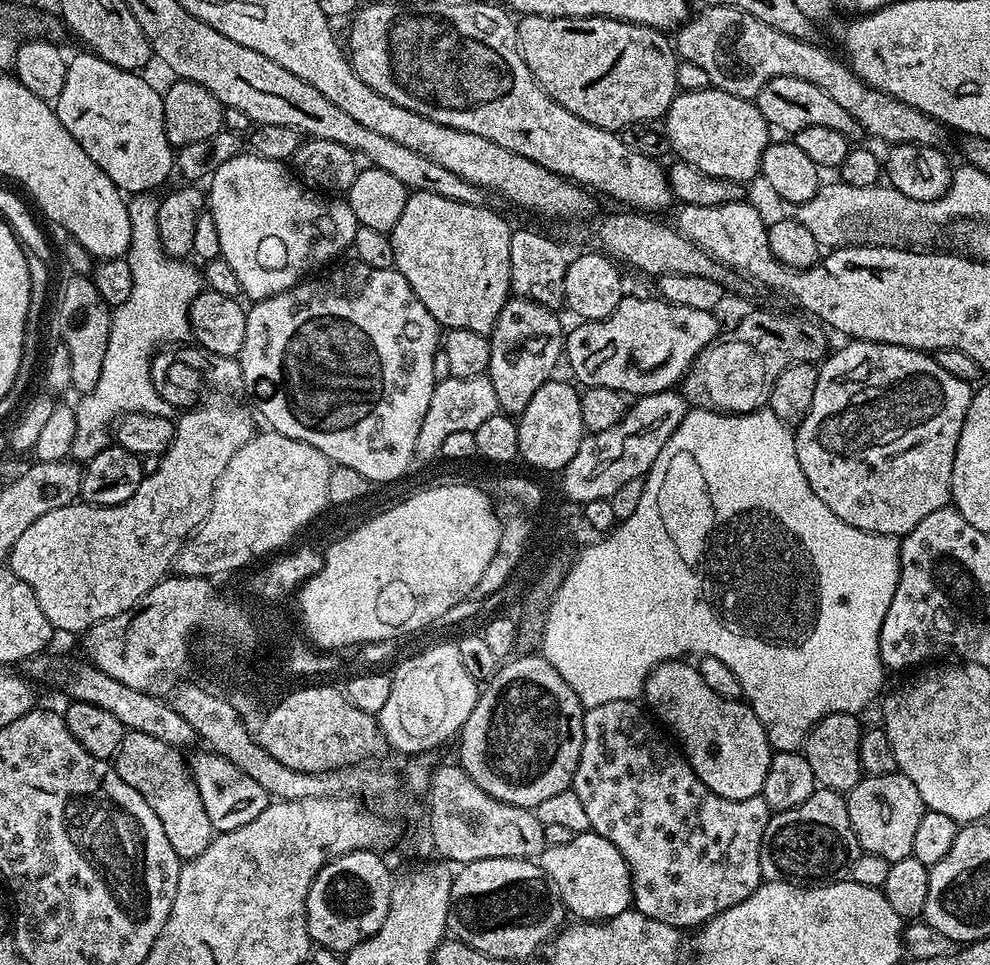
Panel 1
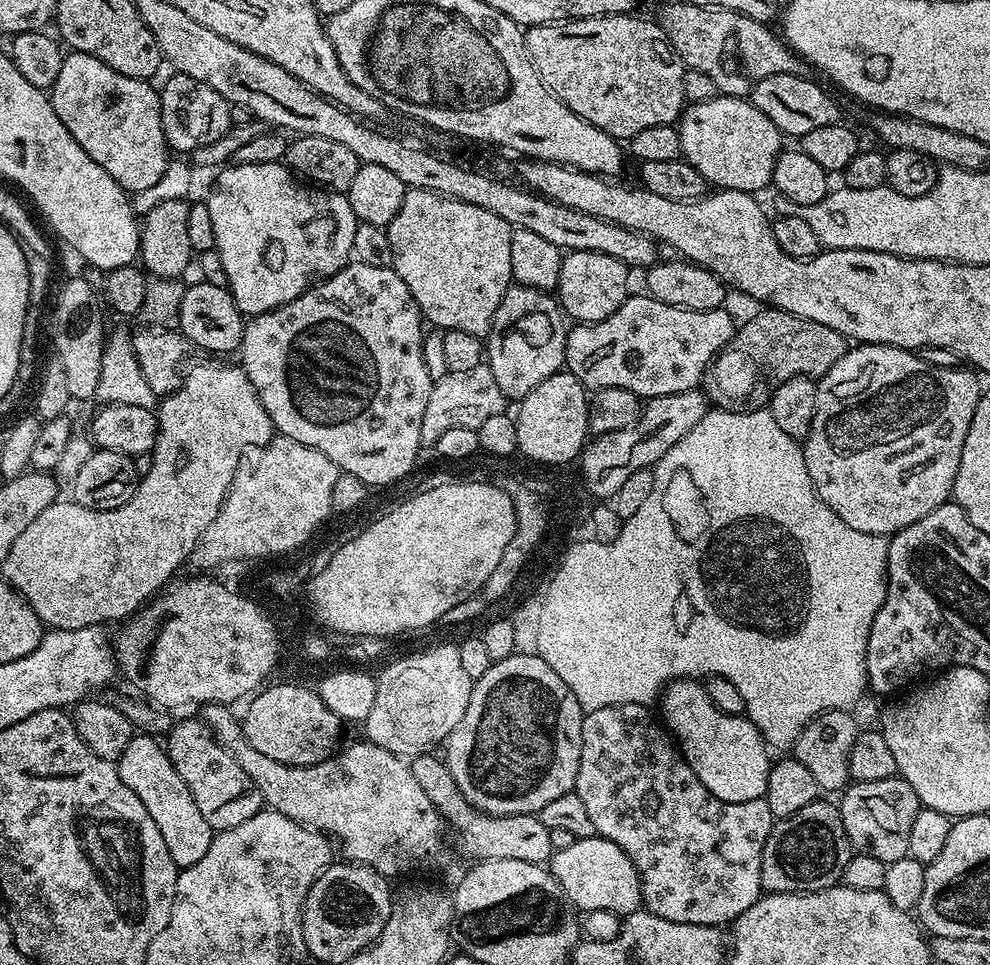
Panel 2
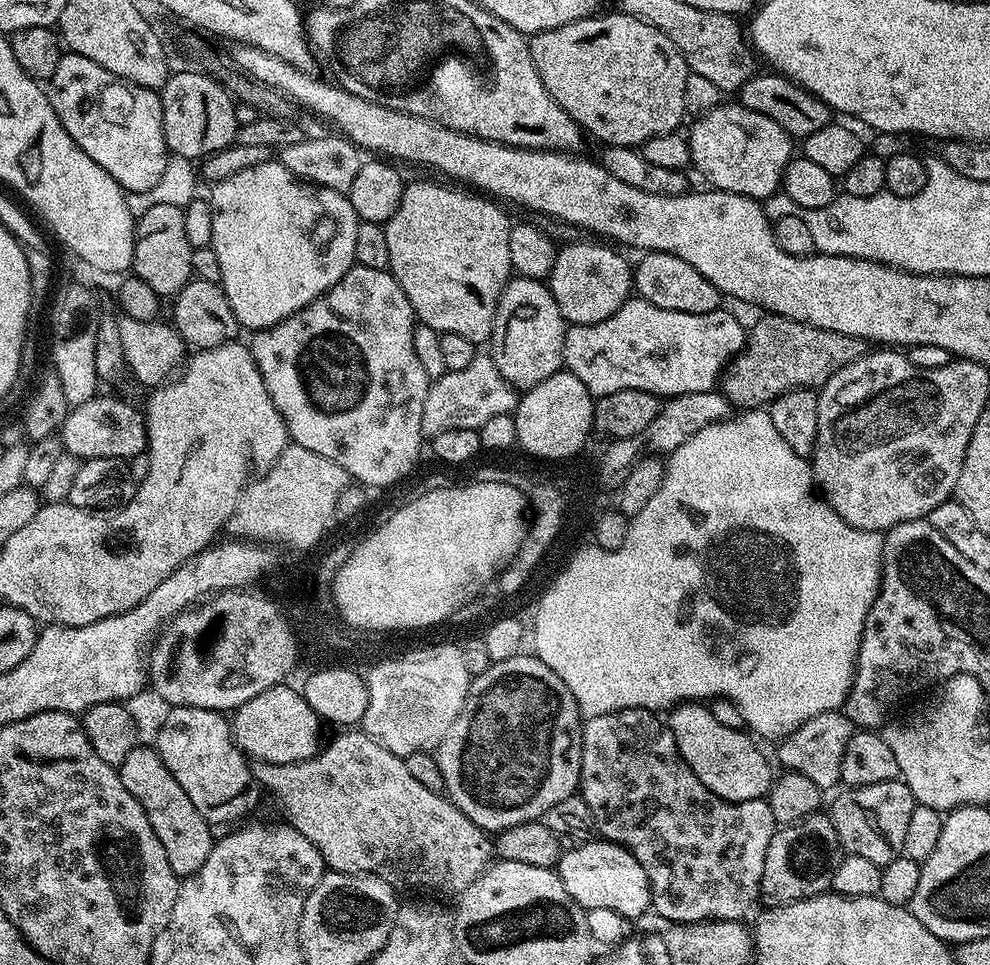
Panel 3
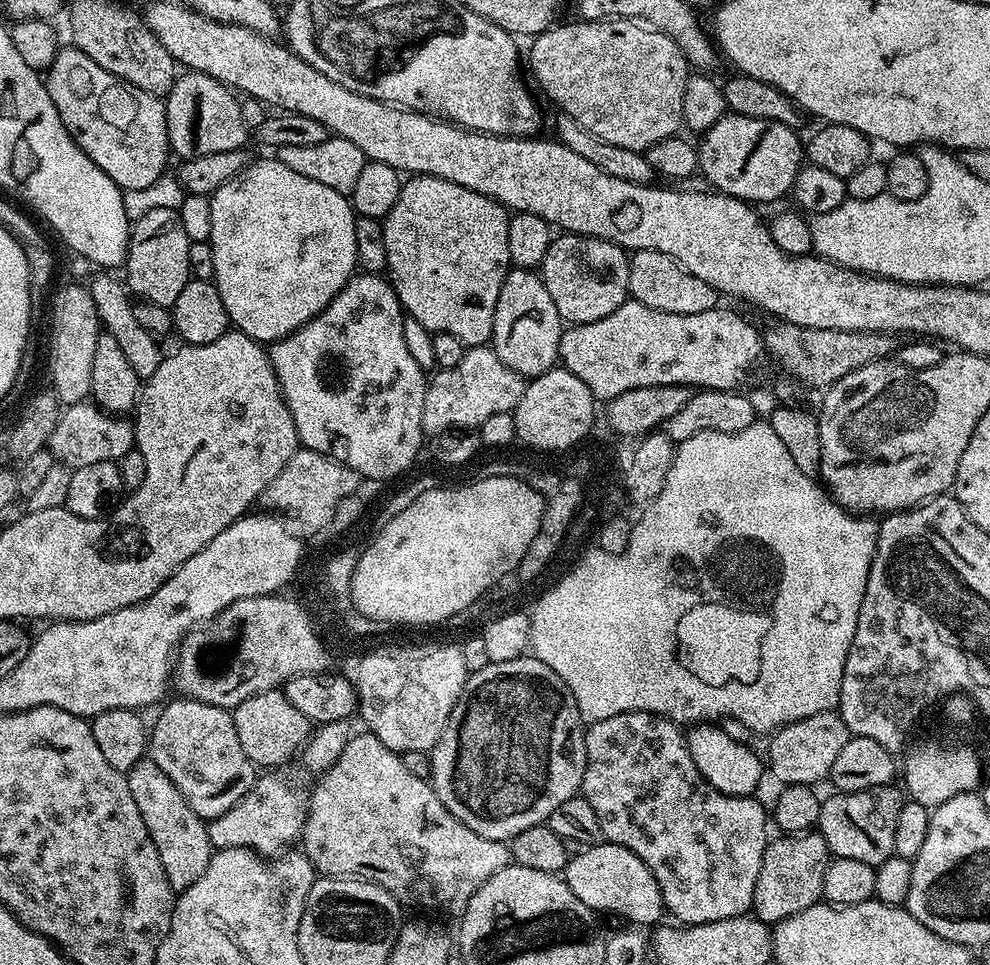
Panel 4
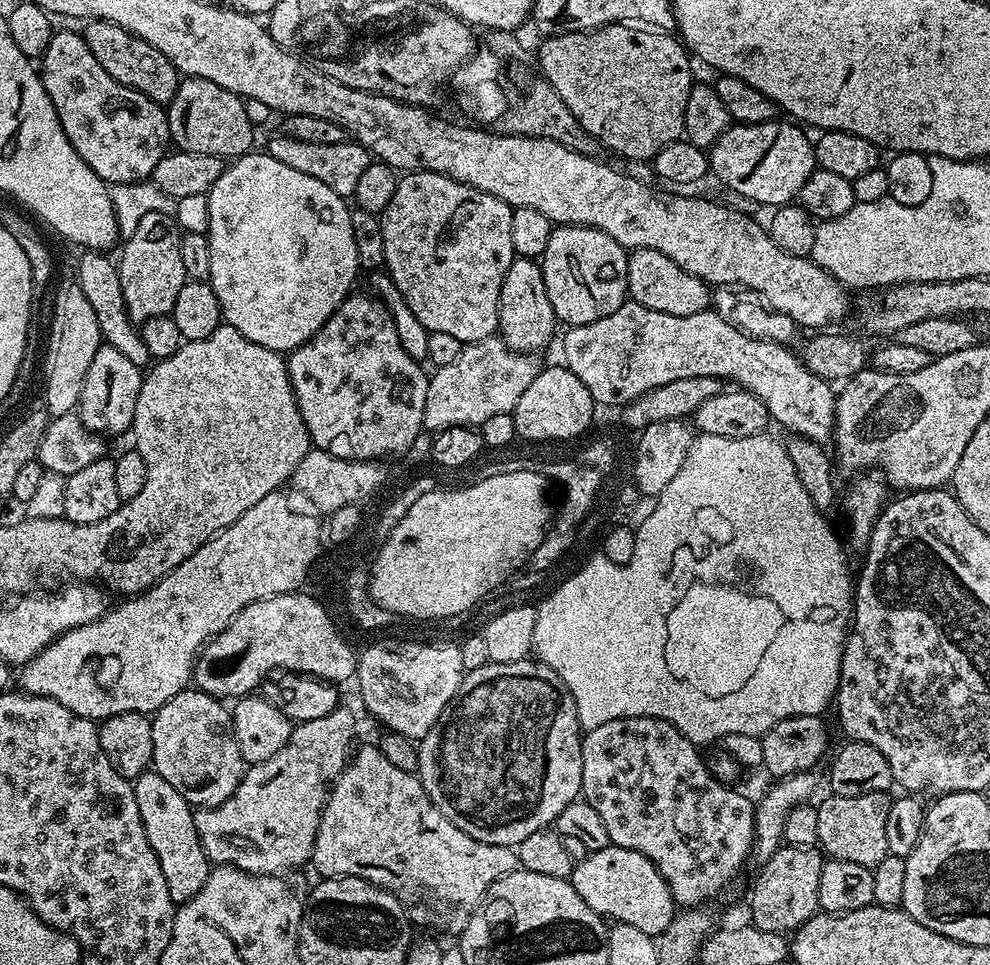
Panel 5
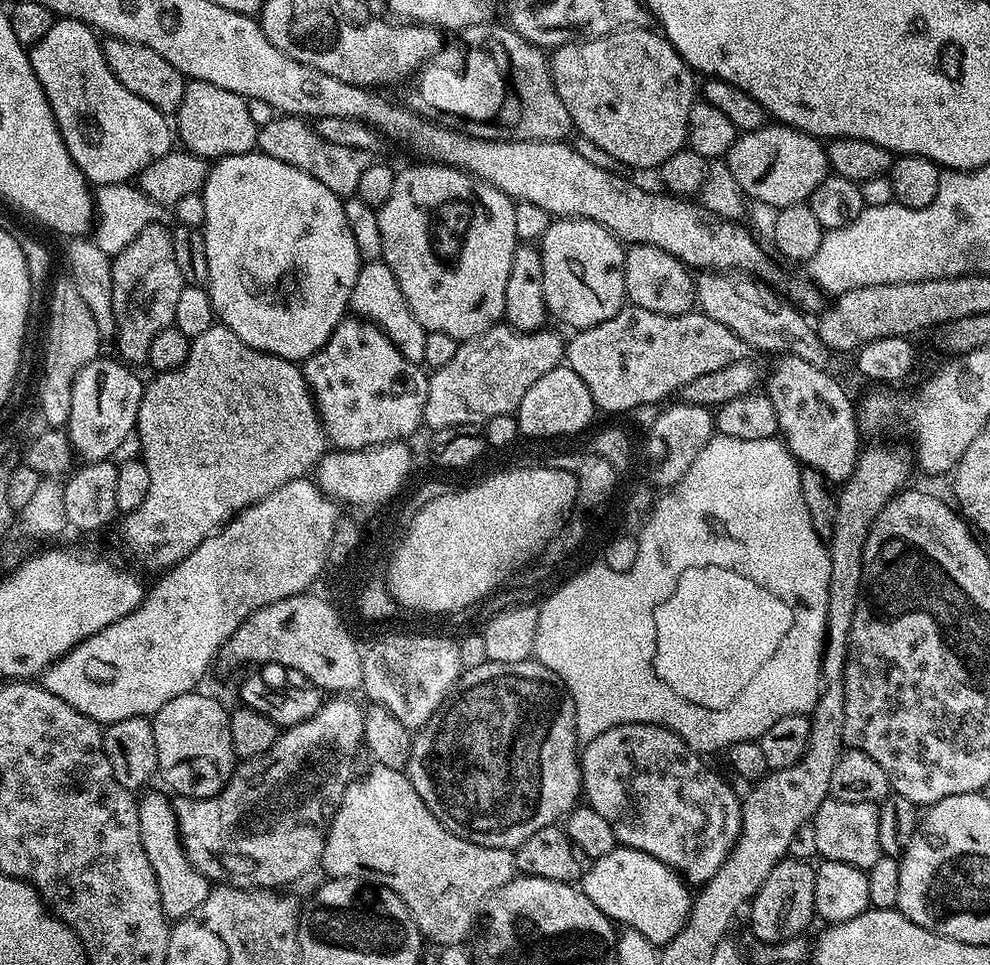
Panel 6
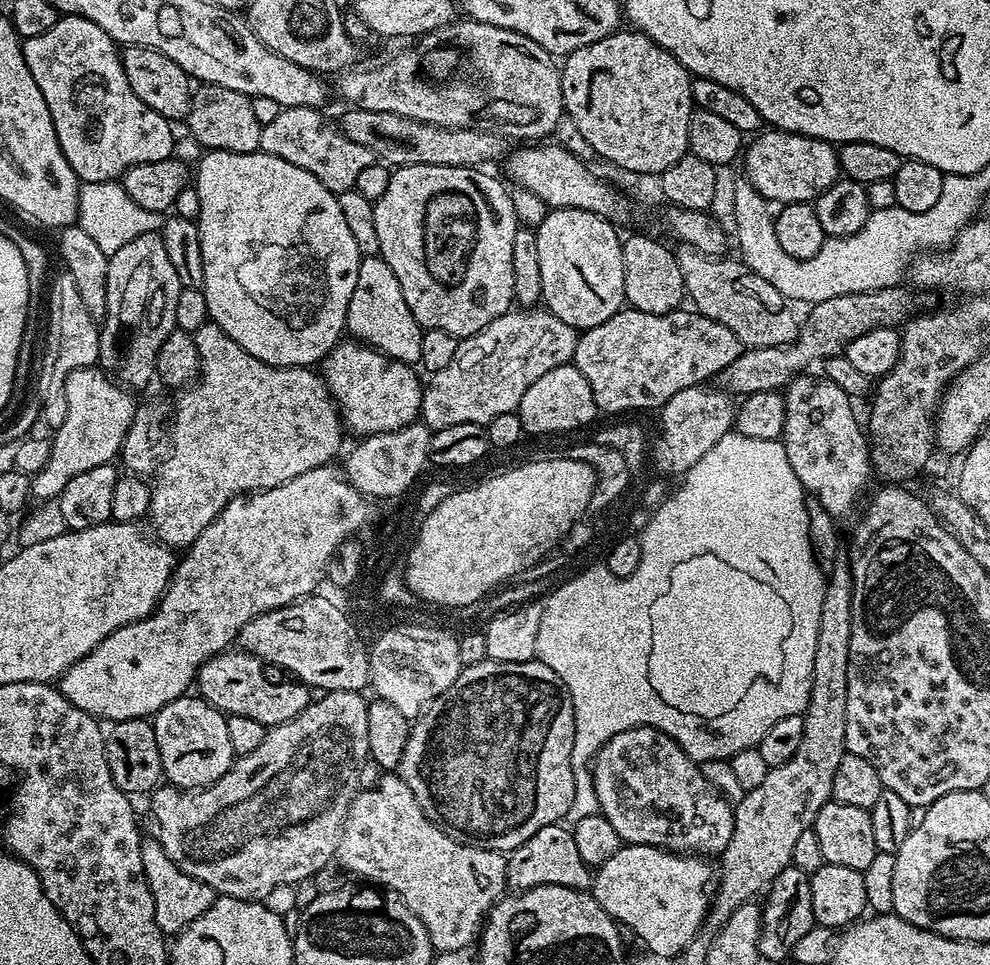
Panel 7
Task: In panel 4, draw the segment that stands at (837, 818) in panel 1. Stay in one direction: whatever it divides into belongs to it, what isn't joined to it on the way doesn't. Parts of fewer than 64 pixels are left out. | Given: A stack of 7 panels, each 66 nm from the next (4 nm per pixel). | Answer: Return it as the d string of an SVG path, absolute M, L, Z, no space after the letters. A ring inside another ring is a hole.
M819 831L780 834L777 837L764 851L762 870L758 870L758 882L754 882L751 906L755 918L769 926L781 924L786 918L821 903L822 878L826 878L830 859L826 838L820 836Z

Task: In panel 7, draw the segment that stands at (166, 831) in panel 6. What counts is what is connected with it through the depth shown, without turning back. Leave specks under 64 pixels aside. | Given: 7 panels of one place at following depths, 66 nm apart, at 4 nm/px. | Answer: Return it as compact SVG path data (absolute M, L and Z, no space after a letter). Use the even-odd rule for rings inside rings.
M141 839L140 849L142 850L142 870L146 874L146 882L154 898L154 918L165 937L175 938L190 926L190 922L194 922L202 914L206 914L206 910L210 910L218 894L210 886L206 886L206 882L198 882L198 878L190 878L190 874L183 872L168 857L166 850L156 839Z

